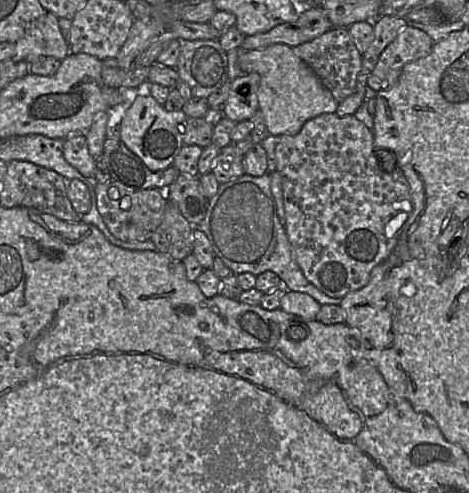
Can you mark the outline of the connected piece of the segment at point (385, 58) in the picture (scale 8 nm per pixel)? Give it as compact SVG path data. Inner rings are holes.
M406 26L384 49L367 79L367 87L379 92L394 86L403 67L425 57L434 45L424 31Z

